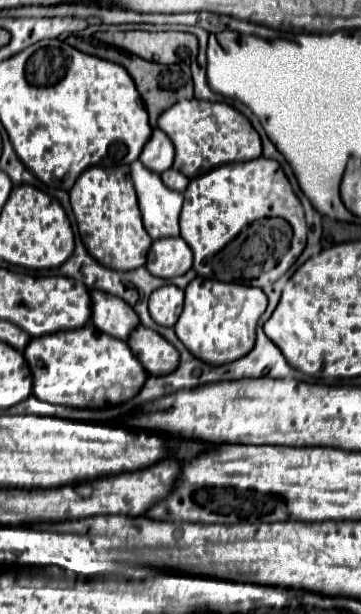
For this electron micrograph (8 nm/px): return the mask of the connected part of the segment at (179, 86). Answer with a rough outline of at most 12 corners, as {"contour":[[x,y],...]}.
{"contour":[[113,45],[83,51],[127,69],[155,129],[159,115],[193,99],[187,65],[157,65]]}

